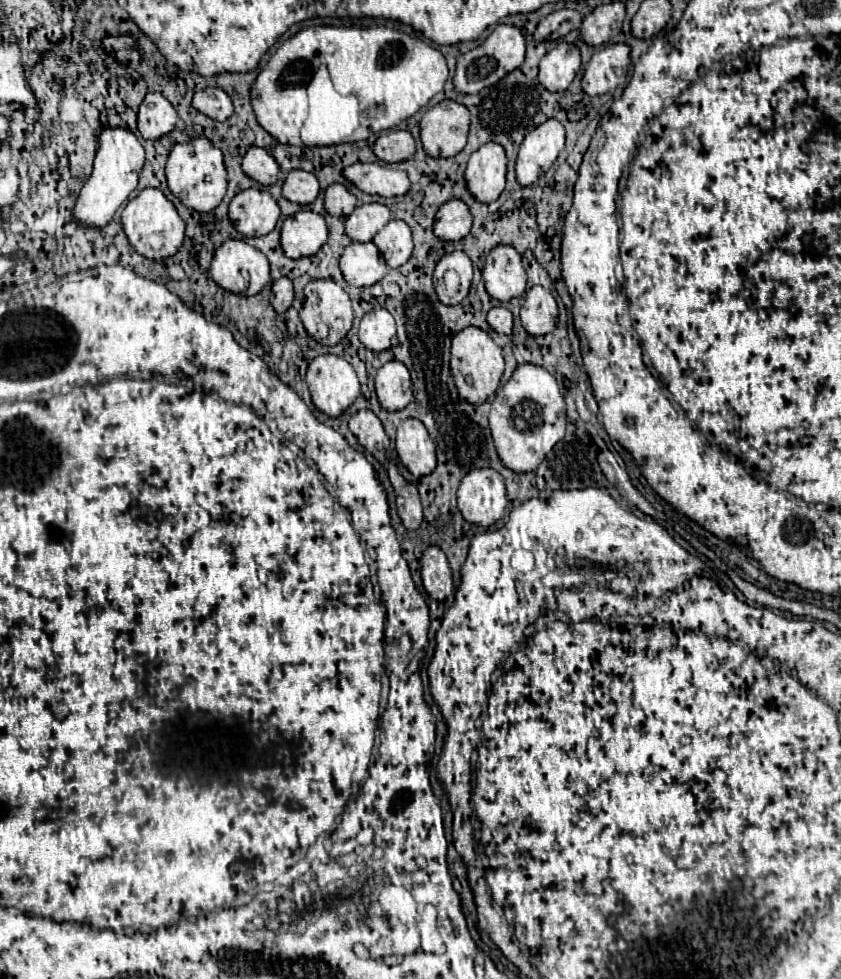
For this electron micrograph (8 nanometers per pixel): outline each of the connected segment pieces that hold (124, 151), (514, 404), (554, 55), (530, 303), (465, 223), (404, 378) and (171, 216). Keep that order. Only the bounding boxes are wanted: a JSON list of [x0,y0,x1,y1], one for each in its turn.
[[74,124,144,228],[490,364,566,472],[540,42,580,92],[520,286,558,336],[434,198,472,242],[376,360,412,410],[122,188,184,260]]

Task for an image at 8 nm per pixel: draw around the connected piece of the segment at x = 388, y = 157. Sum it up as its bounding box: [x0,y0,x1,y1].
[374,130,416,164]

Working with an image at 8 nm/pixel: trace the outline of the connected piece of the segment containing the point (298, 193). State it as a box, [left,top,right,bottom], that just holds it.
[282,170,320,204]

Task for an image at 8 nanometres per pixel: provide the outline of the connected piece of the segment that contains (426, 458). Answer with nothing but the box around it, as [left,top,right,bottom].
[396,418,436,476]

